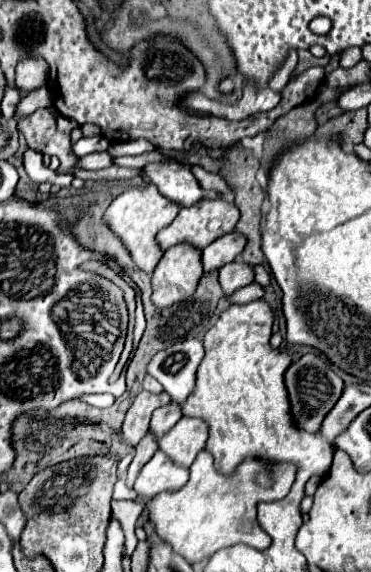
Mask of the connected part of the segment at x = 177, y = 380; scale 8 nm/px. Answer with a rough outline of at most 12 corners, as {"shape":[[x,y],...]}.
{"shape":[[184,339],[152,355],[148,373],[182,405],[204,347]]}

